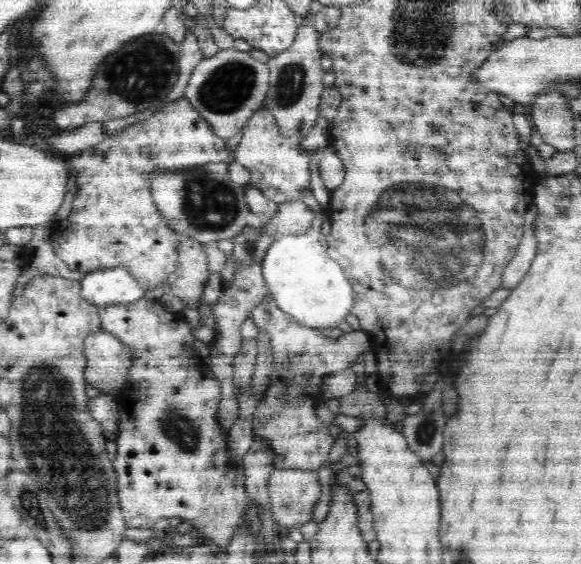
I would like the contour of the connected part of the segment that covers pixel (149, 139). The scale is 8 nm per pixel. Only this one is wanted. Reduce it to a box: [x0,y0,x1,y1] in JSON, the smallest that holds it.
[50,97,234,292]

